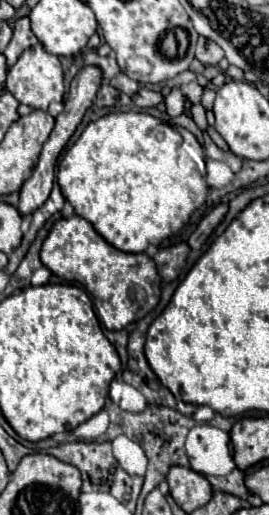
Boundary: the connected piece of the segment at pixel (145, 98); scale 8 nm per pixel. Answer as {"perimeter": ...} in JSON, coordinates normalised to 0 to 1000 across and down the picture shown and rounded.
{"perimeter":[[[520,171],[498,186],[491,186],[491,198],[520,210],[558,210],[558,206],[580,206],[587,198],[602,198],[602,183],[595,179],[572,179],[572,175],[550,175],[550,171]]]}

